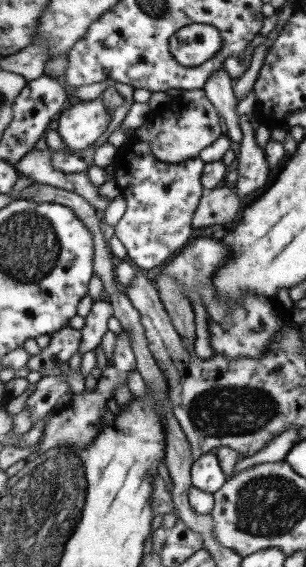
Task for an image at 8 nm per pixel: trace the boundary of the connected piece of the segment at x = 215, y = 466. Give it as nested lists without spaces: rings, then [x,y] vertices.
[[[207,452],[191,464],[190,485],[199,491],[213,494],[226,479],[215,454]]]

